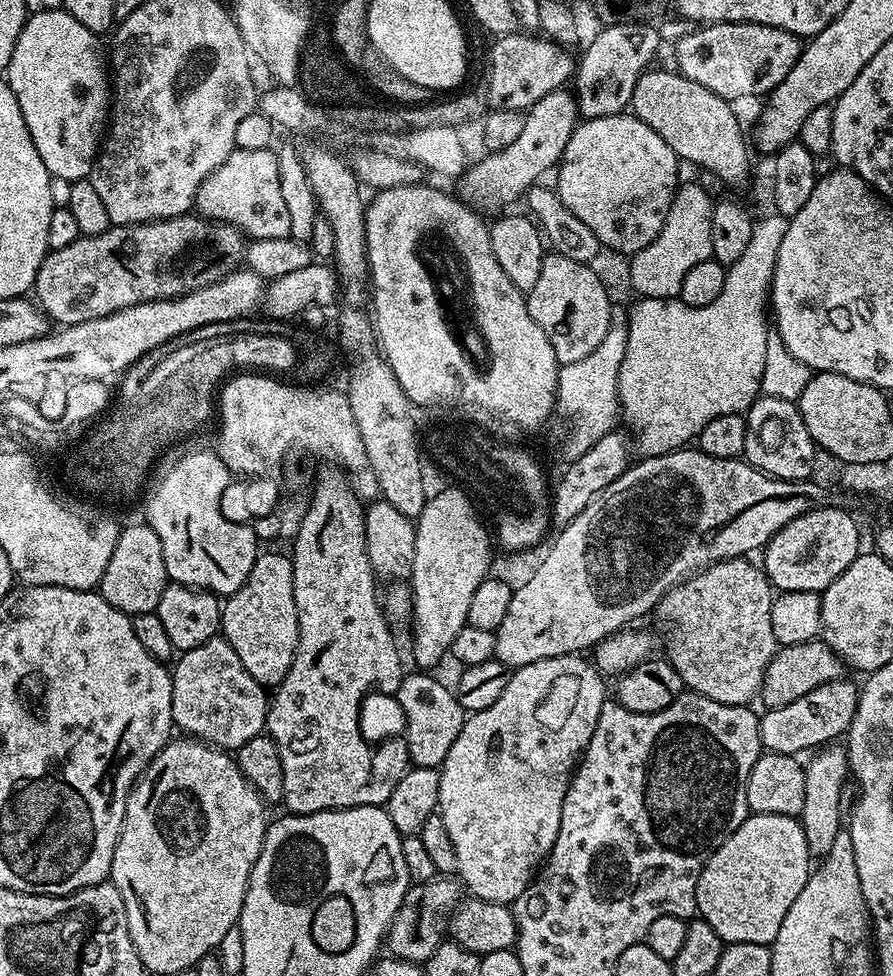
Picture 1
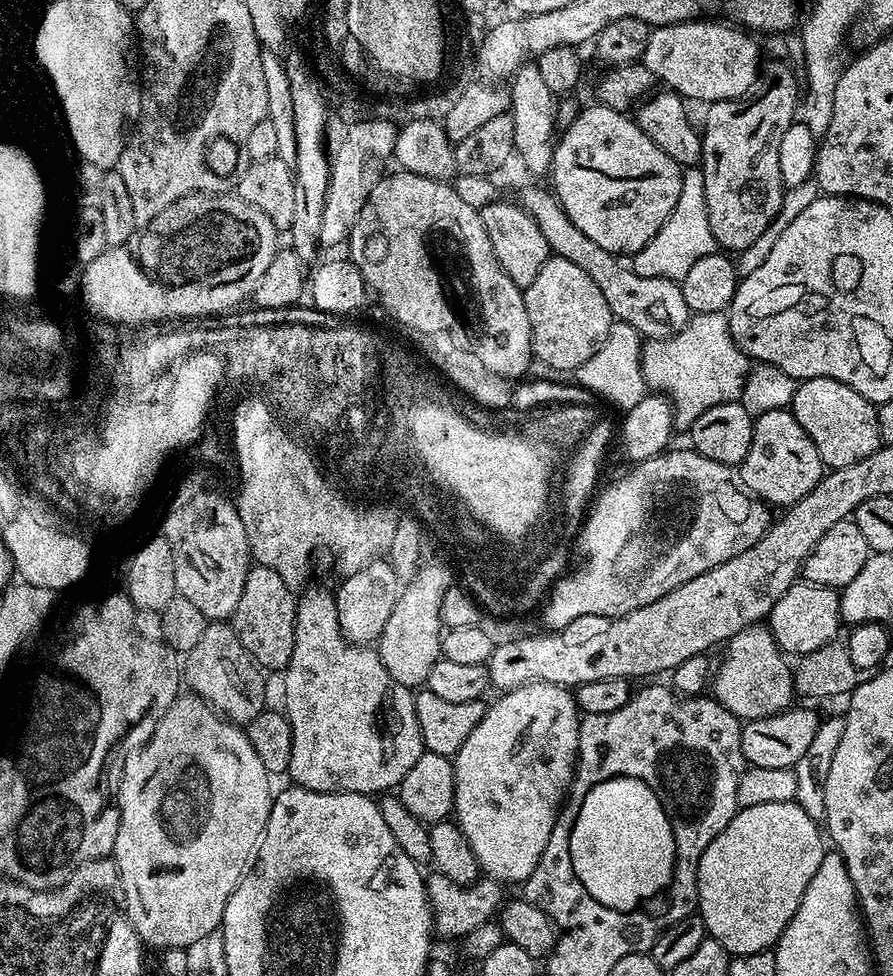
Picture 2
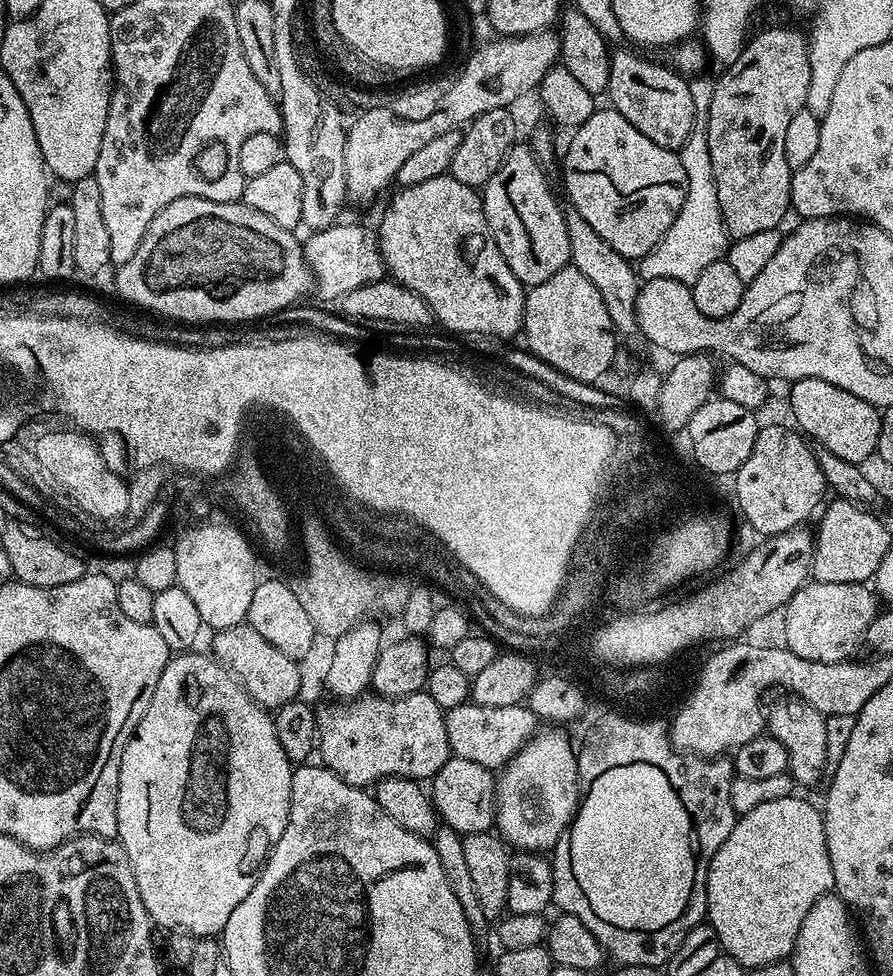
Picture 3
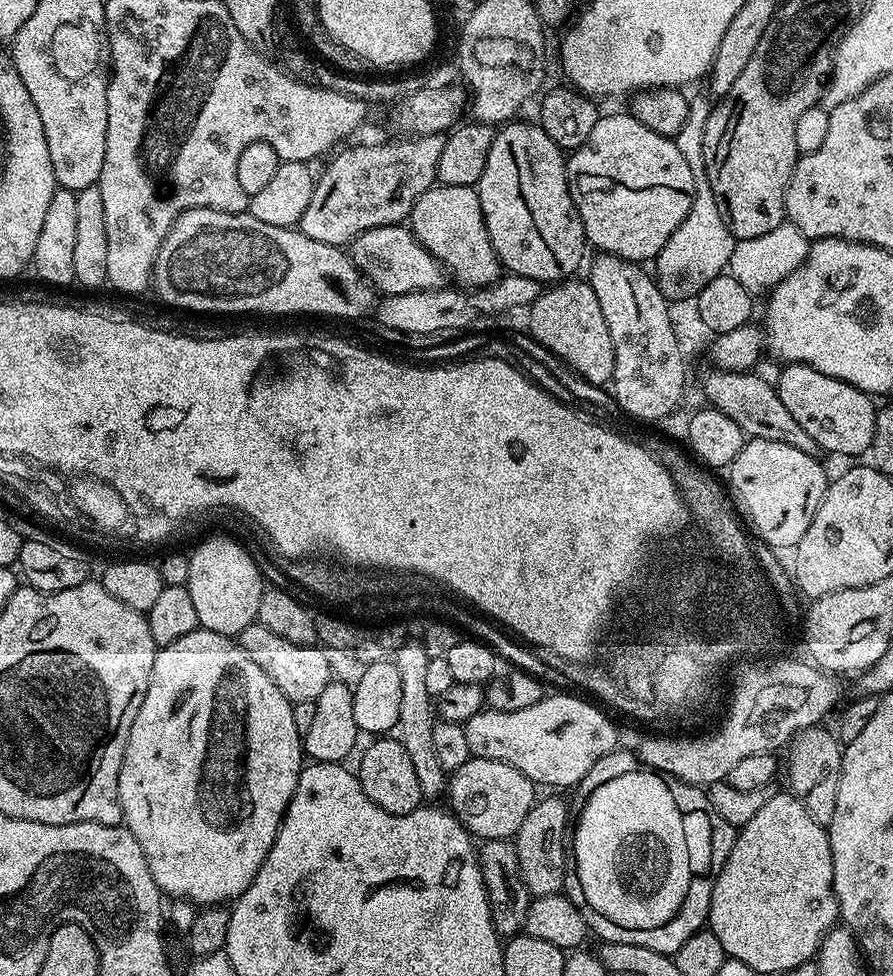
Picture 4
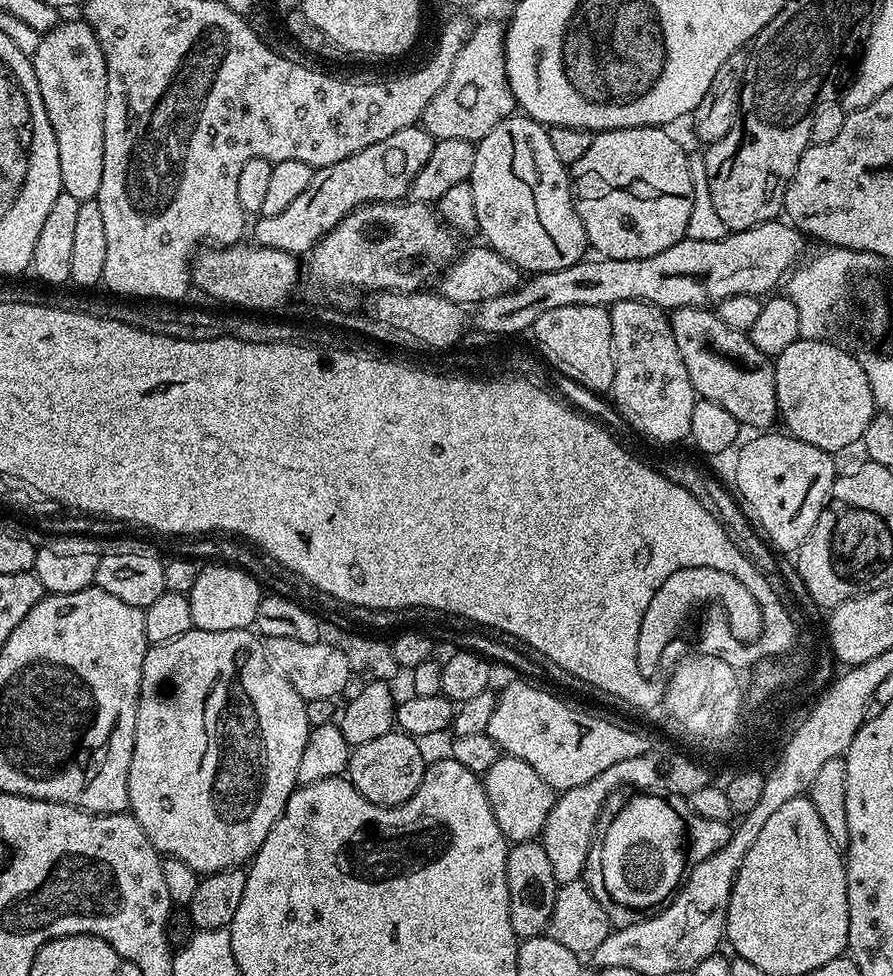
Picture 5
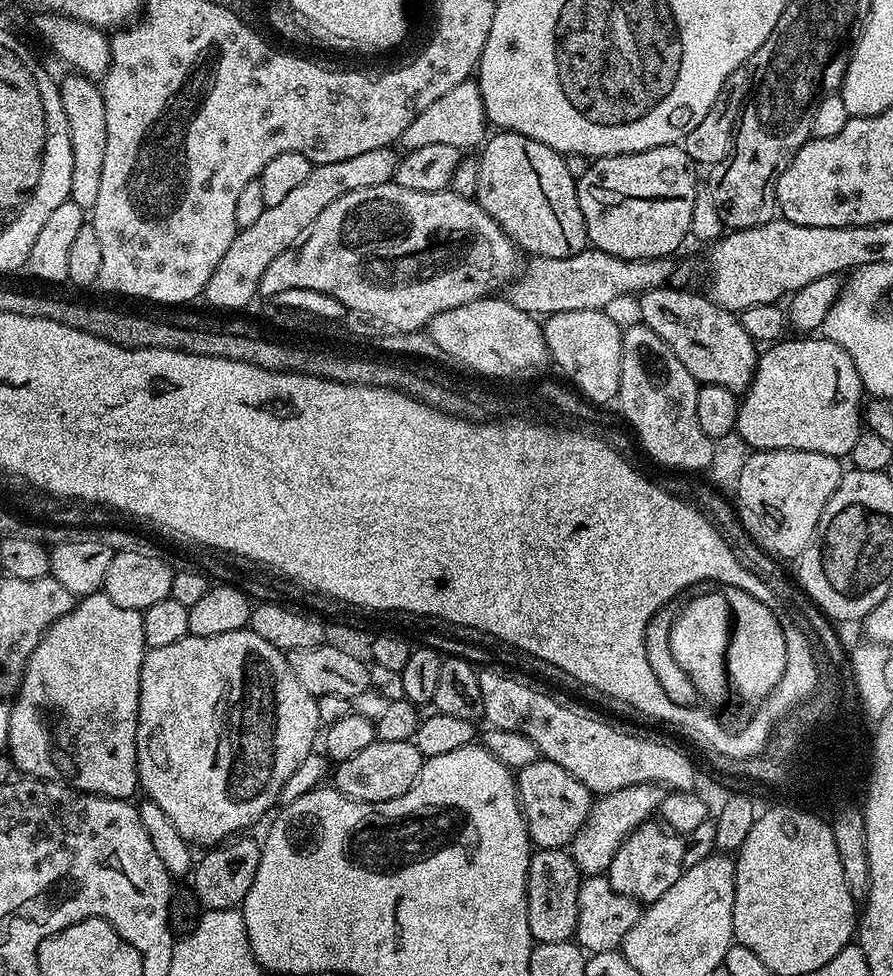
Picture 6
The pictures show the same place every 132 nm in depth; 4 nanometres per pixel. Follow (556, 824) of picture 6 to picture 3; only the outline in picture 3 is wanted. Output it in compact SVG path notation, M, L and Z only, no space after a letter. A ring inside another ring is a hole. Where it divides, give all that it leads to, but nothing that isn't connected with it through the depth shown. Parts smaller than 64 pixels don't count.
M452 756L430 780L430 795L437 817L461 834L489 831L496 819L496 782L493 769Z

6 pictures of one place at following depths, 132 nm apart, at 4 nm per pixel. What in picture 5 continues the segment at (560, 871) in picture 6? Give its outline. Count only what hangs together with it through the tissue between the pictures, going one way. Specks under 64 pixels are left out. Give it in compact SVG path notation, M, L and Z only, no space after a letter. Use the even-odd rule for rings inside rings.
M539 839L518 840L509 847L506 882L510 890L510 926L514 926L517 941L545 935L558 885L550 858L546 858L546 850Z

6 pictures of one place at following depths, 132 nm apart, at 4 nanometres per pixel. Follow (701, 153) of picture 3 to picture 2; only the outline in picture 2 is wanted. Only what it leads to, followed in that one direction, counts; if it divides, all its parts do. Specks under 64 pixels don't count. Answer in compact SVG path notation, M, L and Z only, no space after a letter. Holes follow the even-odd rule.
M689 167L684 172L684 185L678 202L666 218L662 230L641 252L631 257L630 267L642 278L666 278L667 280L681 281L686 273L698 262L698 258L706 258L706 254L717 251L718 245L714 234L710 232L710 214L706 212L706 186L704 174L699 167Z

